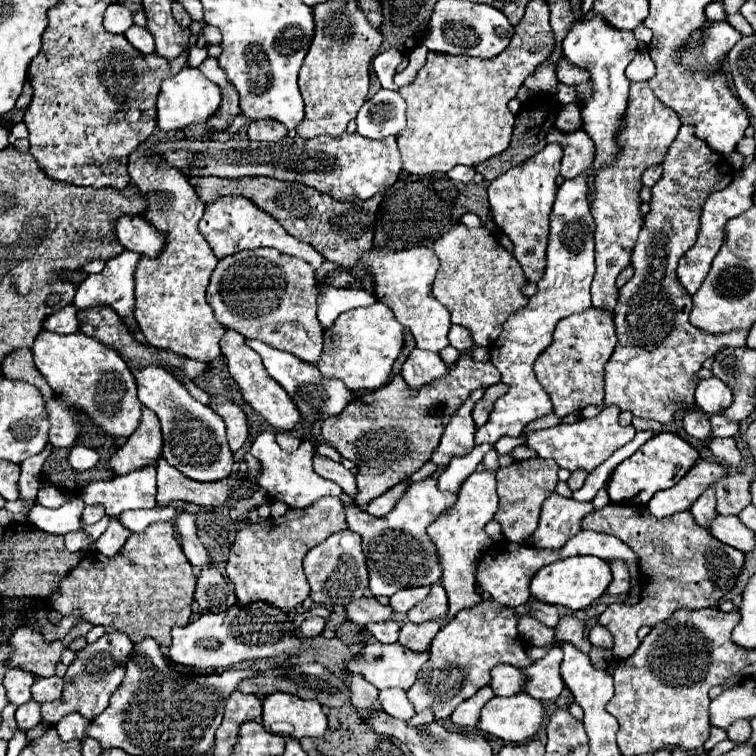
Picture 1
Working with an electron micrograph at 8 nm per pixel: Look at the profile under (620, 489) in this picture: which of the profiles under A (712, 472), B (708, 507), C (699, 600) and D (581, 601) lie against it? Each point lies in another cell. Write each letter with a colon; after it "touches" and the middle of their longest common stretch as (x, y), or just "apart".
A: touches (674, 484)
B: apart
C: touches (628, 504)
D: apart

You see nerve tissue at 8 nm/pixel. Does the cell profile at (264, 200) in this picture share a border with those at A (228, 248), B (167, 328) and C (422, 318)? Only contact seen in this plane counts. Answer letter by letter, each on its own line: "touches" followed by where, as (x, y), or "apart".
A: touches (274, 219)
B: touches (195, 192)
C: touches (362, 256)

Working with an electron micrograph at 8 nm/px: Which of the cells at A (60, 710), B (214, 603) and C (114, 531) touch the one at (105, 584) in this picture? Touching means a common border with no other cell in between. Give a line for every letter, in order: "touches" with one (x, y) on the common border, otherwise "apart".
A: touches (124, 633)
B: touches (195, 588)
C: touches (115, 553)

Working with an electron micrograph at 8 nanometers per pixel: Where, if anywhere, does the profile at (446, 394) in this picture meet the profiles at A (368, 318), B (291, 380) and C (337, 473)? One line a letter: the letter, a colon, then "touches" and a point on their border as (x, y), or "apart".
A: touches (380, 387)
B: touches (337, 414)
C: touches (356, 487)

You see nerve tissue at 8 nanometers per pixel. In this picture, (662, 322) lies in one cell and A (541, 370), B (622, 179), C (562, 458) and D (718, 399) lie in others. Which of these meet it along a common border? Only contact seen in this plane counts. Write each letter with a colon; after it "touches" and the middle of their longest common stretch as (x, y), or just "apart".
A: touches (604, 367)
B: touches (636, 240)
C: touches (601, 411)
D: touches (693, 394)

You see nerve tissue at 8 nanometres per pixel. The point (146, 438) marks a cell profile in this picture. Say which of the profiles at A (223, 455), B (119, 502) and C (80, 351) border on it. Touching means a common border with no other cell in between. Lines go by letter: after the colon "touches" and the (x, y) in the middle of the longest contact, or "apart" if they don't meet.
A: touches (160, 427)
B: touches (135, 470)
C: touches (138, 423)

